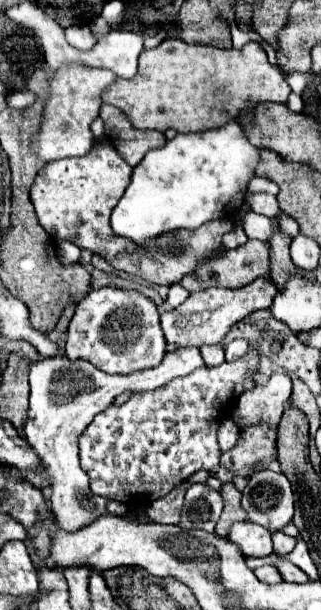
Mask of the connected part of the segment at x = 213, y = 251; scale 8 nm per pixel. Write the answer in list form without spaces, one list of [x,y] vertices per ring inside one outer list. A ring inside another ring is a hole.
[[[94,144],[86,156],[64,158],[48,162],[40,168],[30,198],[36,208],[38,220],[54,240],[70,240],[80,248],[86,248],[102,256],[114,270],[126,272],[158,286],[172,286],[186,274],[196,272],[202,264],[222,254],[226,248],[222,236],[234,228],[232,220],[210,220],[198,230],[174,230],[152,238],[148,244],[138,246],[134,254],[134,242],[114,234],[110,228],[110,212],[122,198],[132,168],[110,144]]]

